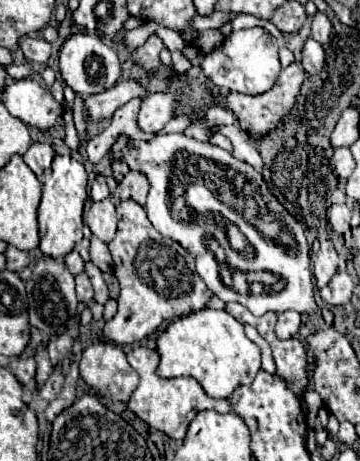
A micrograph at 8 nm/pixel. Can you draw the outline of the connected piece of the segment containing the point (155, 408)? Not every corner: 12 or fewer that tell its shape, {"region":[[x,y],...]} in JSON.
{"region":[[134,345],[128,409],[182,441],[198,411],[232,413],[192,377],[162,379],[158,351]]}

